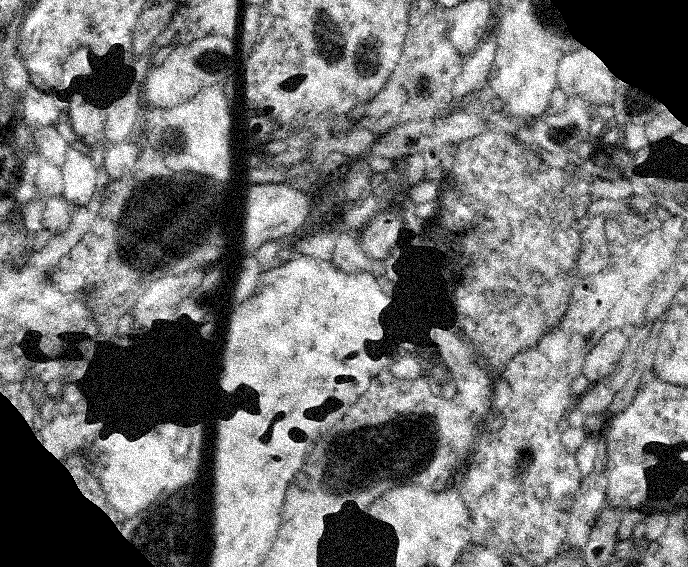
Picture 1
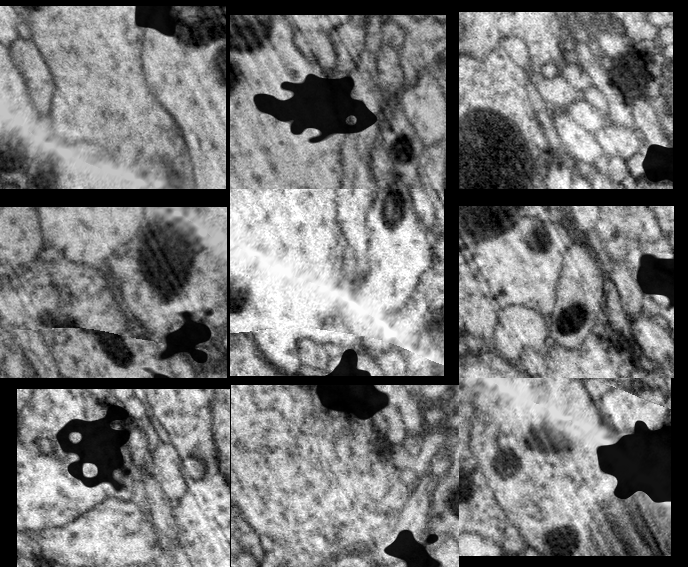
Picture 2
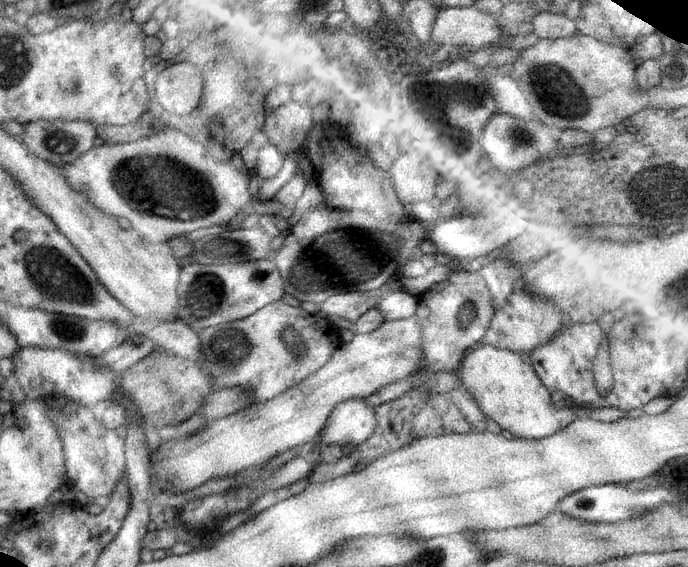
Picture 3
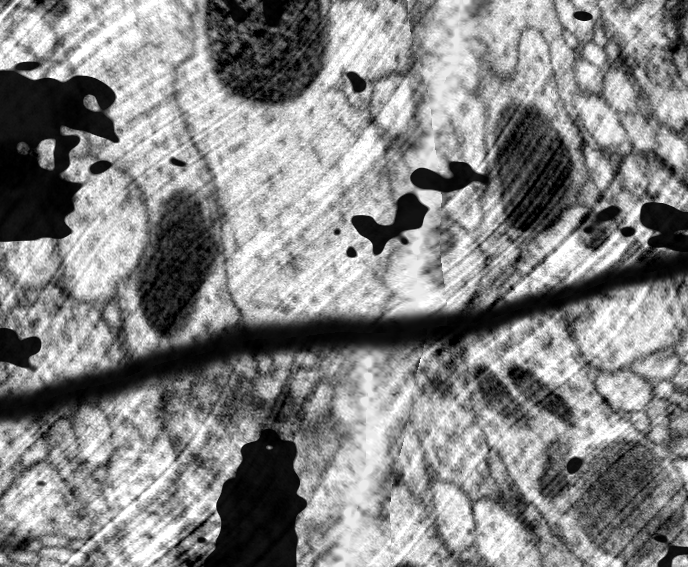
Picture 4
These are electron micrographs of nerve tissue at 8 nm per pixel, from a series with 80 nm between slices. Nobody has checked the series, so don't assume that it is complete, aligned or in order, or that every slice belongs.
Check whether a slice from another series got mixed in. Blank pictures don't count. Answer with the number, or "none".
3

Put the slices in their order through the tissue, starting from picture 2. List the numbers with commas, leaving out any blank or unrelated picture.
2, 1, 4

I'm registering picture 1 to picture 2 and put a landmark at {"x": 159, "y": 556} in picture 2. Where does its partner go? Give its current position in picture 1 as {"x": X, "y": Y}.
{"x": 680, "y": 297}

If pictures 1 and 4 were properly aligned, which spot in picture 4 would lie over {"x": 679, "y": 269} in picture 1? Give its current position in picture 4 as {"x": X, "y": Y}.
{"x": 125, "y": 564}

